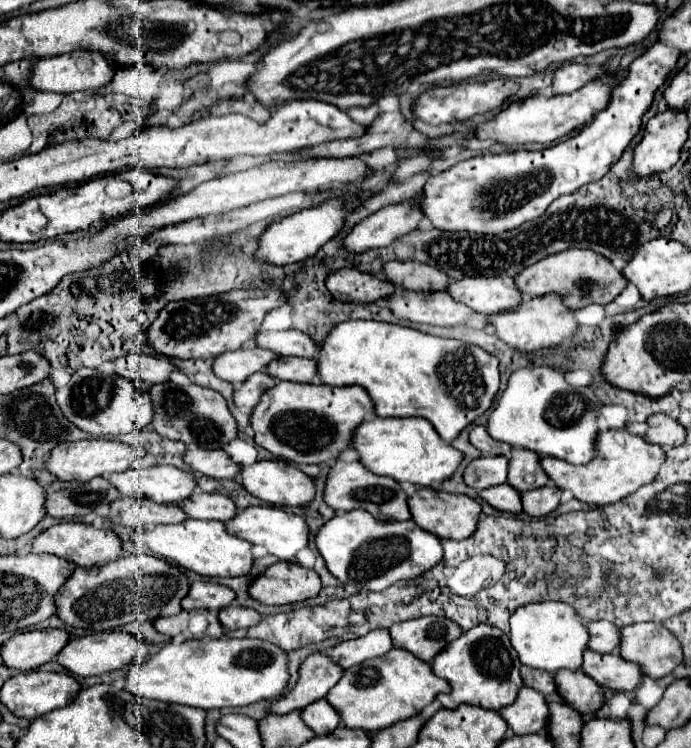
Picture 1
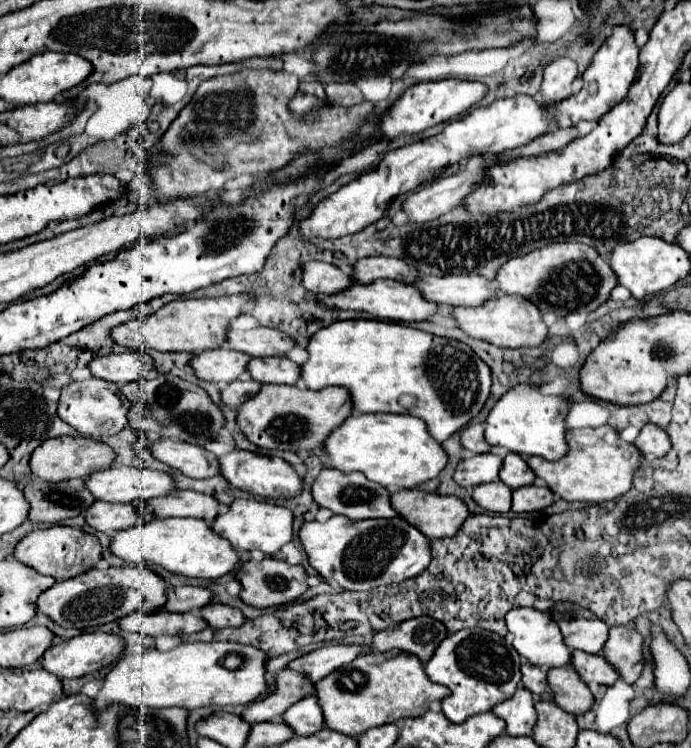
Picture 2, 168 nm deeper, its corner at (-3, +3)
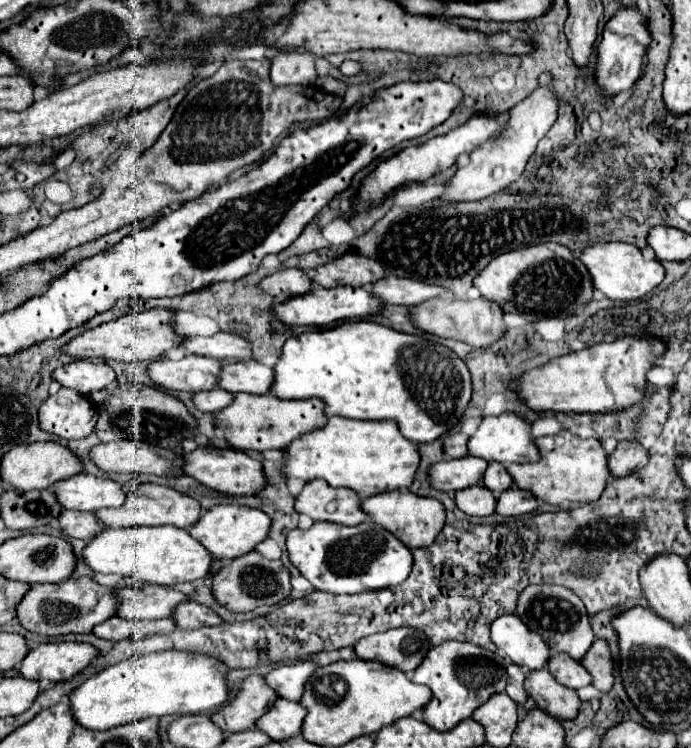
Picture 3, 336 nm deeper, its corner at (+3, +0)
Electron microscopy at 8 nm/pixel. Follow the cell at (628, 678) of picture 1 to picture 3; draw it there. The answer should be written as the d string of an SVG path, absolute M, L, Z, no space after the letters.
M552 654L548 660L548 670L562 686L572 690L578 690L592 682L590 674L582 668L582 664L566 654Z

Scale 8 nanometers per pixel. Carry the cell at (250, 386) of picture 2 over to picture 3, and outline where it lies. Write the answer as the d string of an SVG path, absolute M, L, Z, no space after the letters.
M220 388L194 394L194 404L200 412L218 412L218 410L226 408L232 400L234 400L234 396L226 390L220 390Z

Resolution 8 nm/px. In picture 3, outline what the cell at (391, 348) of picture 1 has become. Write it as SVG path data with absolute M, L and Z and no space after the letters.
M370 320L344 322L330 330L312 330L292 336L284 342L282 354L274 366L274 396L282 400L324 400L326 416L344 416L358 420L394 420L410 442L434 442L454 426L466 410L472 396L472 378L462 360L446 346L426 340L418 334L396 332Z

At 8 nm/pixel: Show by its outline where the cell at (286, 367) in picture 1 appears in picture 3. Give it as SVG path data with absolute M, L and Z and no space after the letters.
M244 360L236 364L224 364L218 376L218 388L238 394L266 394L270 392L274 380L274 370L270 366L258 364L256 360Z

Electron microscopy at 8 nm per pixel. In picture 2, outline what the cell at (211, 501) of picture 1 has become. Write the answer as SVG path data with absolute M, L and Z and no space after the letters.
M174 491L166 497L144 501L144 509L152 509L156 517L198 517L214 521L218 515L218 499L198 491Z

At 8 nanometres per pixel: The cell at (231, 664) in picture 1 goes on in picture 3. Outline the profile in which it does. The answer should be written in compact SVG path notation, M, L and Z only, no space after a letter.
M154 652L148 656L130 656L104 668L90 680L70 692L72 716L90 730L110 730L150 716L166 714L202 714L214 712L228 700L226 666L222 660L190 652Z

